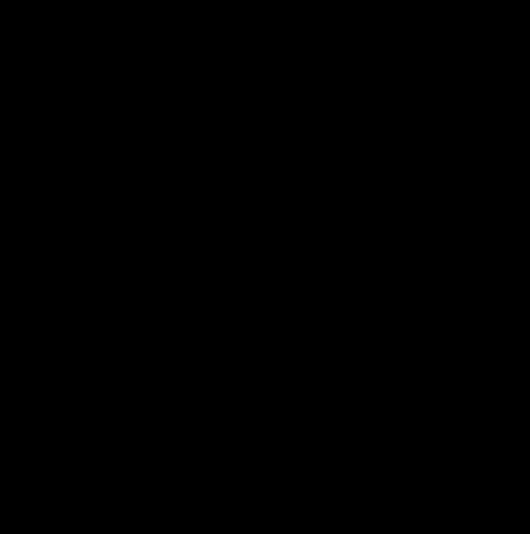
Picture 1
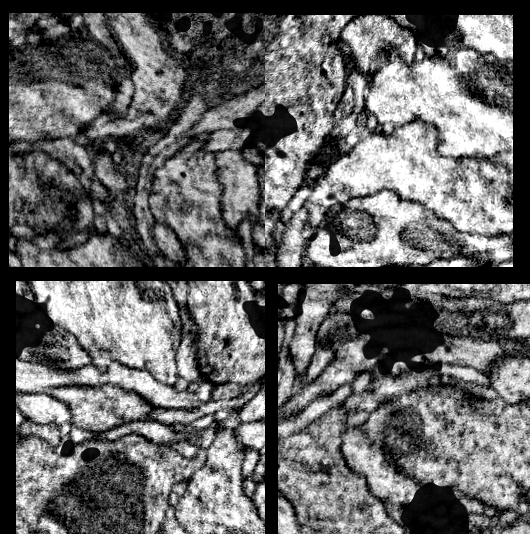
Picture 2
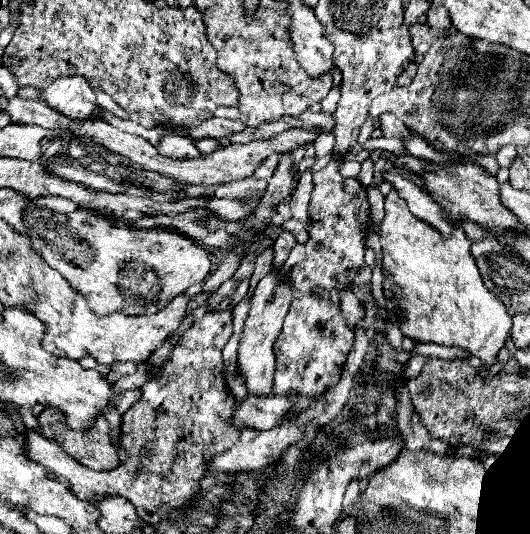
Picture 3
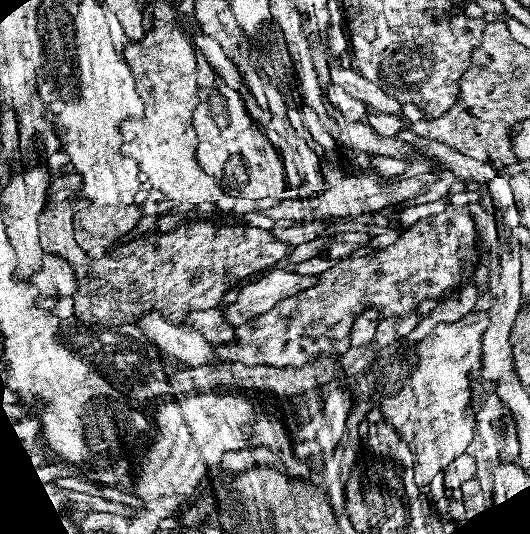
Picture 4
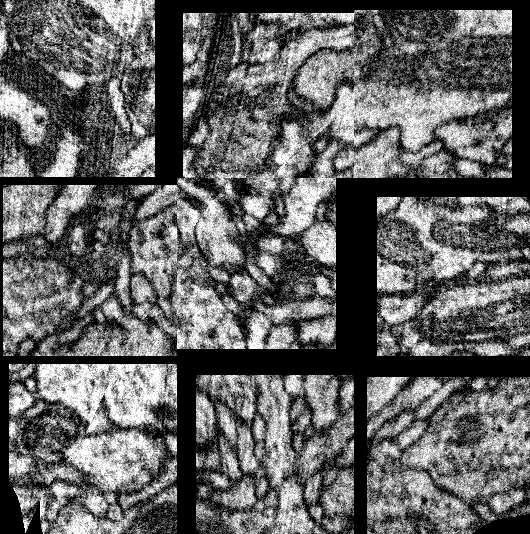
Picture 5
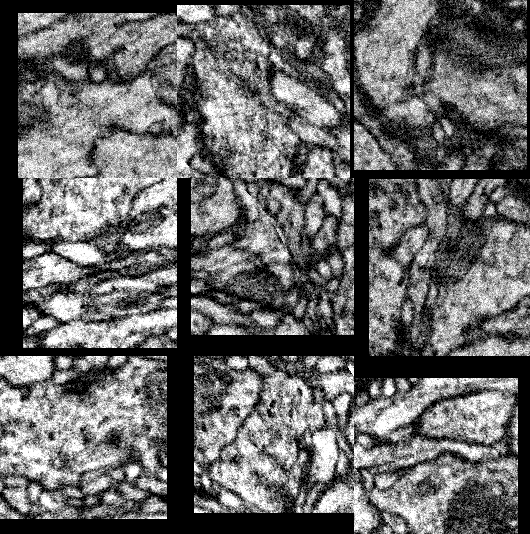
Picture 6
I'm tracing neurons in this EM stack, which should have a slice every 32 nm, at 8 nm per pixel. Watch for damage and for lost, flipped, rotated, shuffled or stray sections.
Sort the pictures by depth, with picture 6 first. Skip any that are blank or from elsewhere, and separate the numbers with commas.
6, 4, 2, 3, 5

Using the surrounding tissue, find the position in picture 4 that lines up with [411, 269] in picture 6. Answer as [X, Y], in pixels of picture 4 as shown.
[390, 315]

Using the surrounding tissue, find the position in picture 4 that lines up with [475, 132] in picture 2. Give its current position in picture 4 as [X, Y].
[114, 88]

